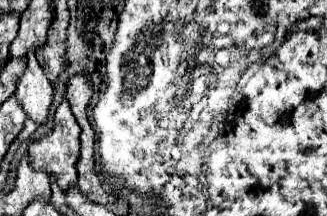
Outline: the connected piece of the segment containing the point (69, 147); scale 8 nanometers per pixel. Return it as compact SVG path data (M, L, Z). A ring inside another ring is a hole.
M66 100L58 106L54 122L56 122L54 132L44 136L42 140L30 142L28 154L30 154L30 162L32 162L34 170L40 170L40 172L46 172L48 176L54 176L58 182L58 188L62 192L68 192L72 186L76 186L76 180L78 180L76 162L80 158L80 126L78 126L76 118L72 116L72 110L70 110Z

